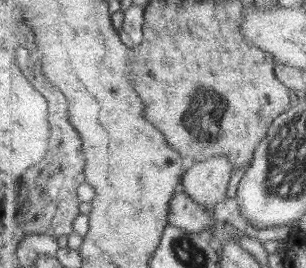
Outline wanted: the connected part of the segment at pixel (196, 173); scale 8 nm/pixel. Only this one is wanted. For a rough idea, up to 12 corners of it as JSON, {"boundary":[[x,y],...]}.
{"boundary":[[225,154],[195,162],[182,191],[211,211],[235,171]]}

